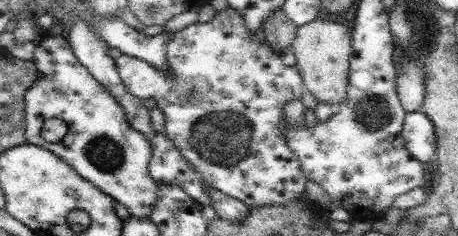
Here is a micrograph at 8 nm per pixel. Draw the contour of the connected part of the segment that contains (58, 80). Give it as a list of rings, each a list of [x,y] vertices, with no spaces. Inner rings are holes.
[[[57,29],[37,43],[33,59],[42,77],[28,88],[24,94],[24,121],[26,121],[26,140],[28,144],[38,145],[52,151],[62,160],[66,160],[84,180],[96,185],[102,193],[107,193],[121,205],[128,207],[132,217],[147,217],[157,201],[157,183],[148,172],[152,149],[145,136],[136,131],[129,123],[124,108],[74,55],[69,41],[63,30]],[[58,117],[66,122],[68,127],[66,136],[58,143],[45,143],[41,134],[43,121]]]

